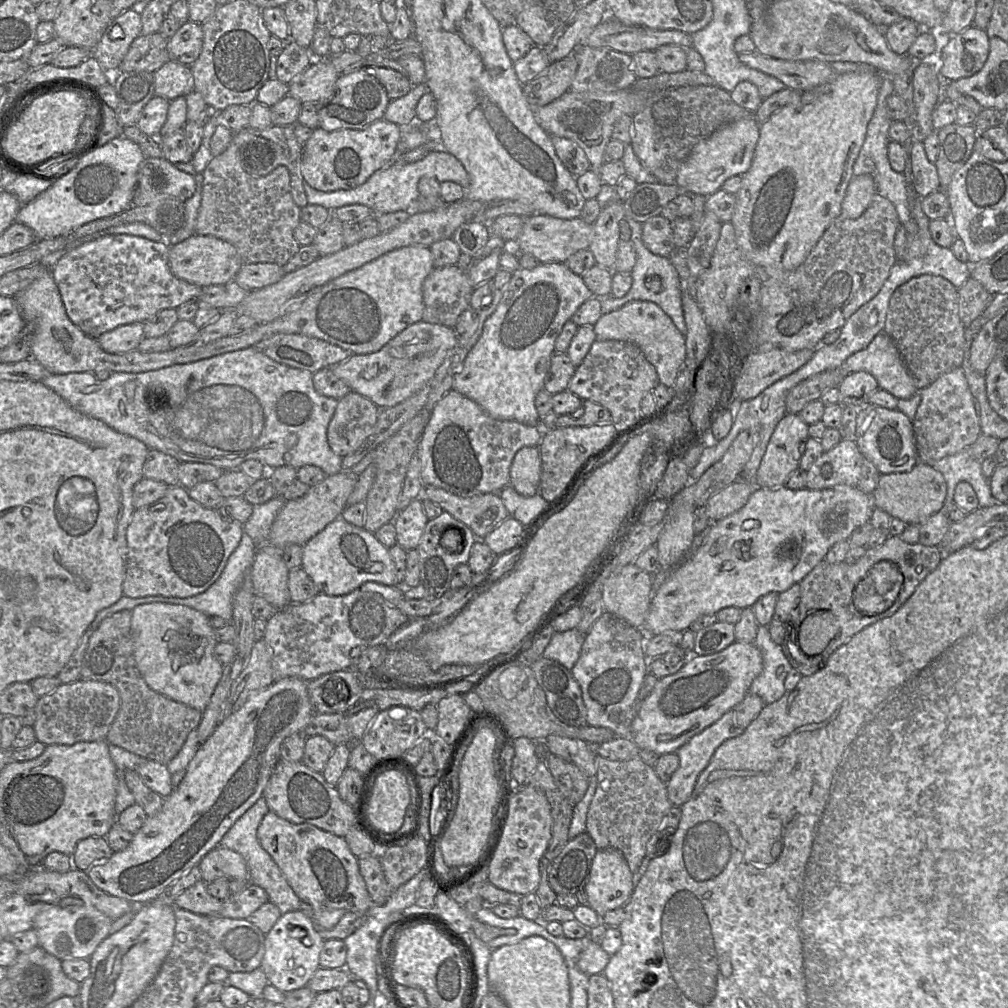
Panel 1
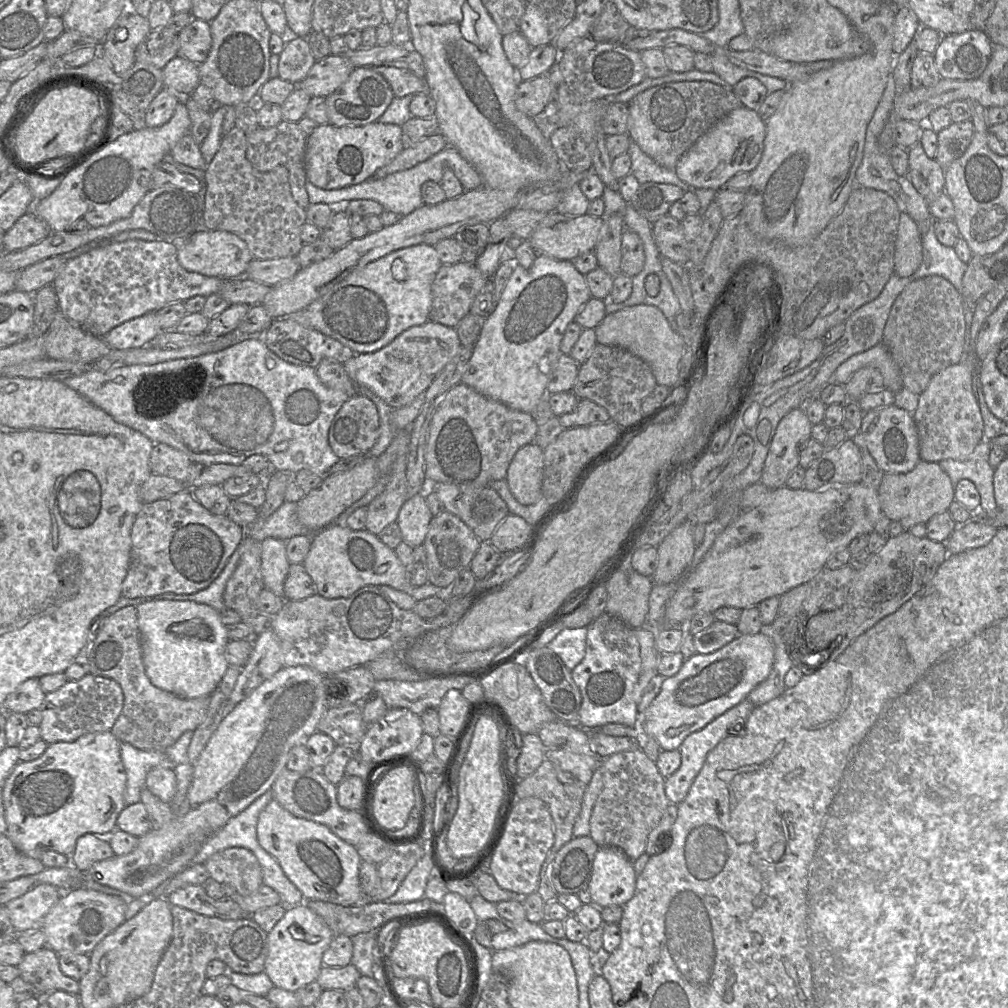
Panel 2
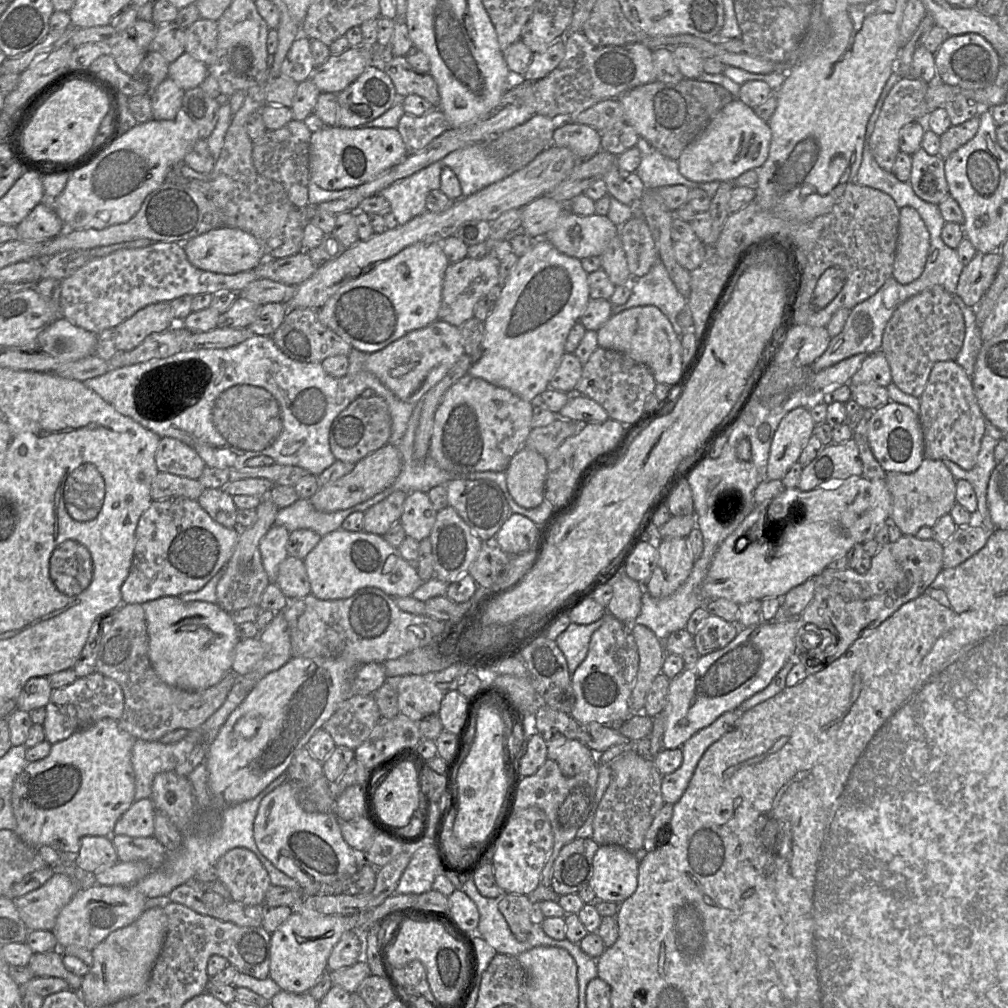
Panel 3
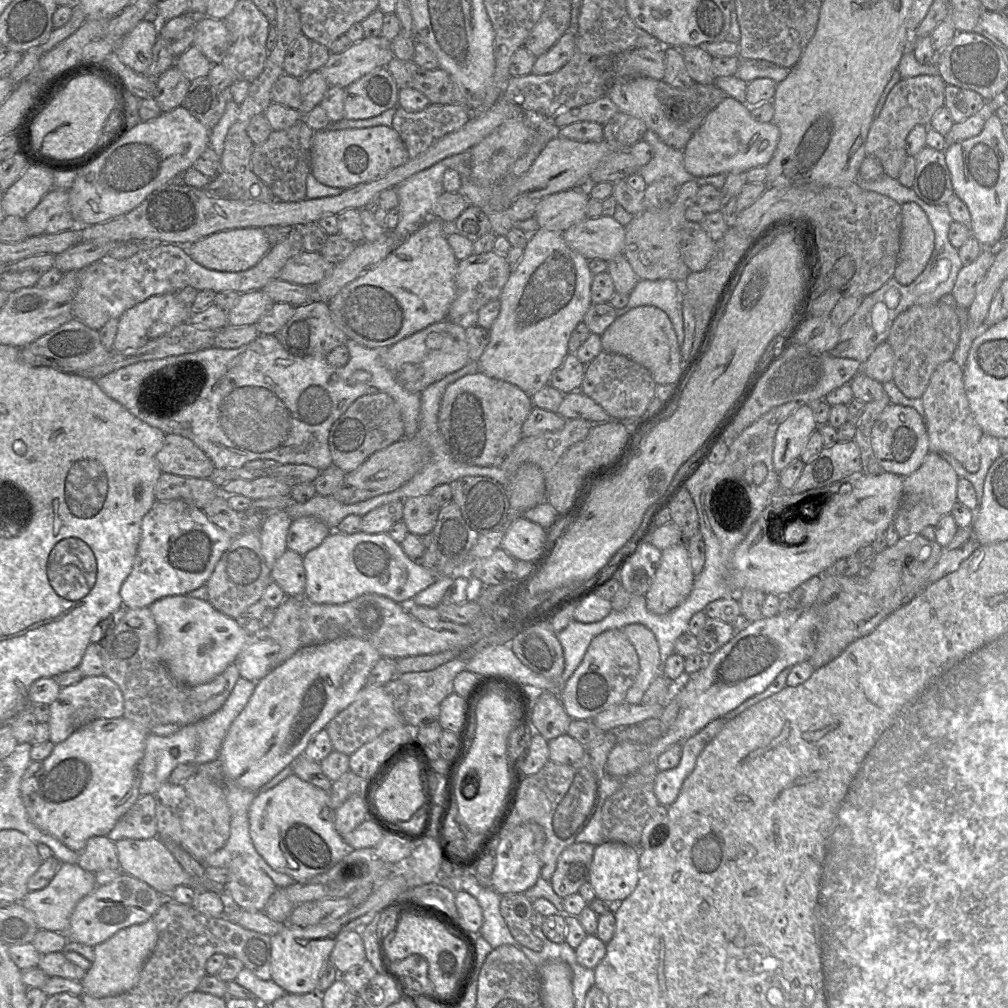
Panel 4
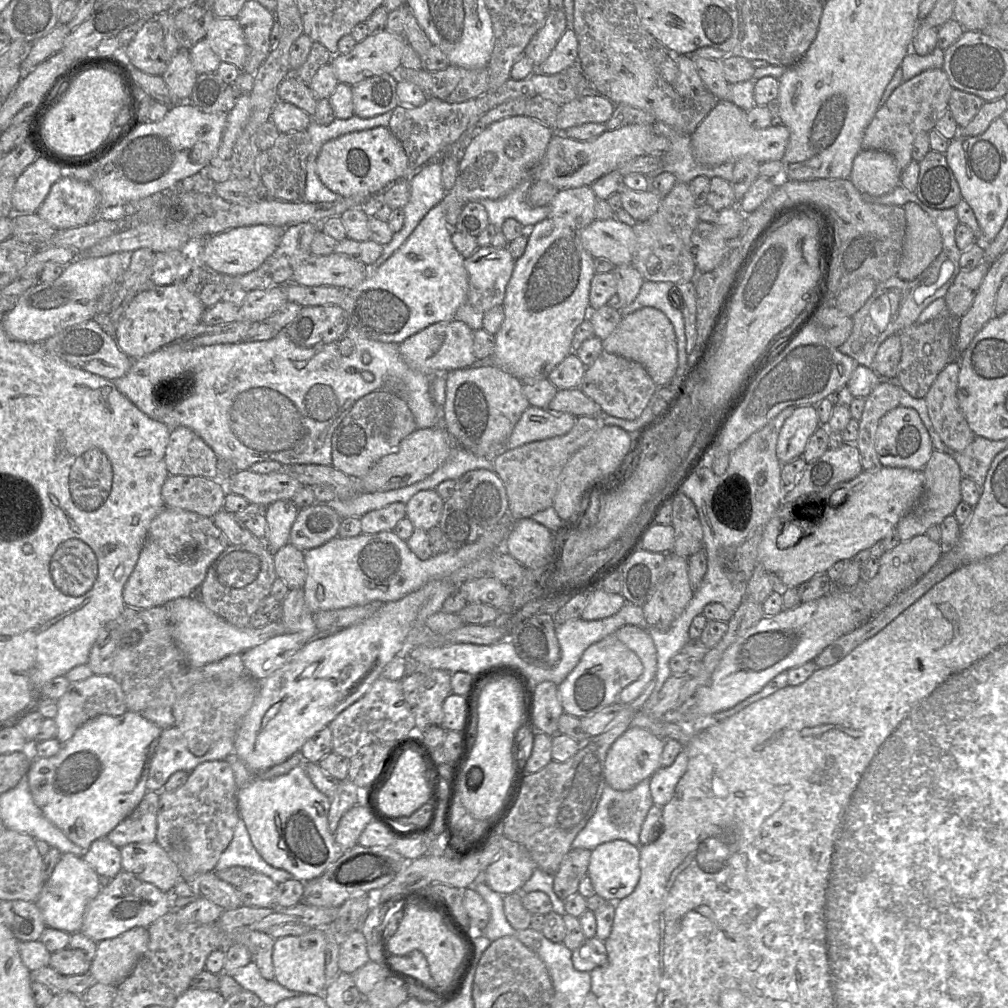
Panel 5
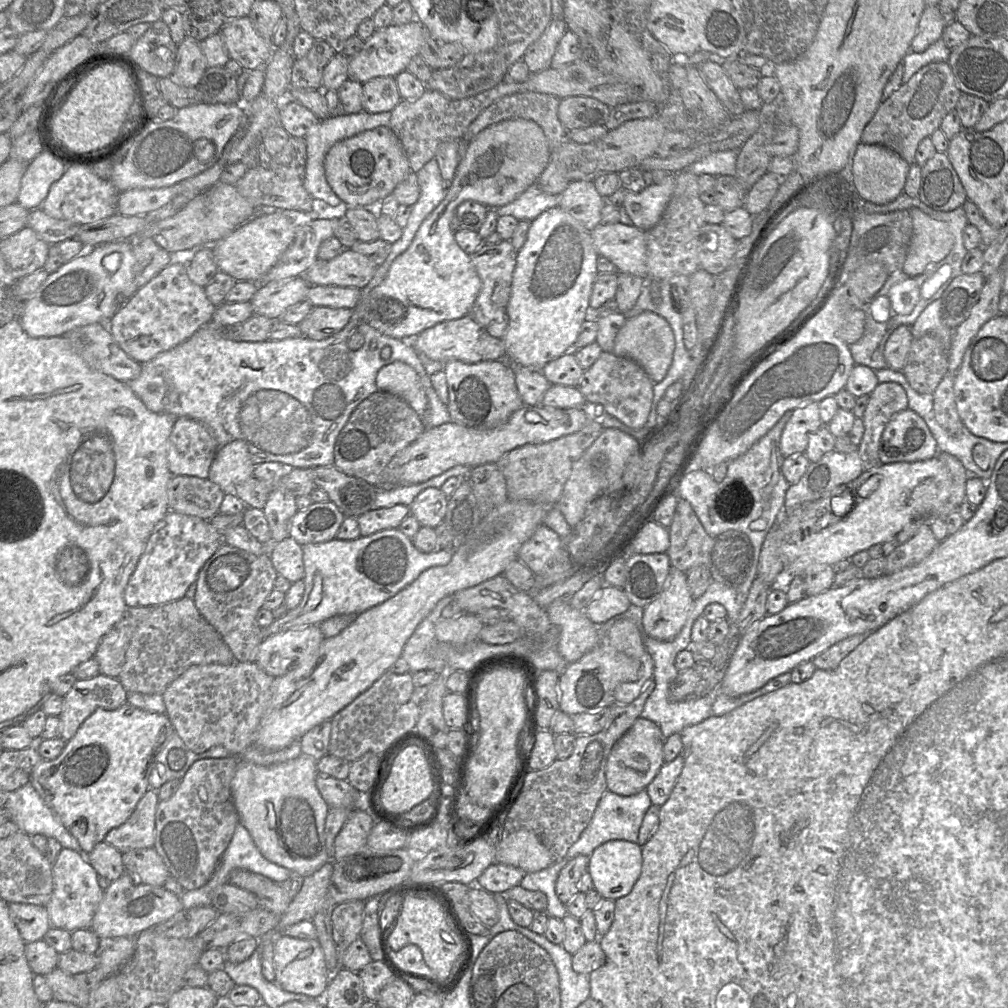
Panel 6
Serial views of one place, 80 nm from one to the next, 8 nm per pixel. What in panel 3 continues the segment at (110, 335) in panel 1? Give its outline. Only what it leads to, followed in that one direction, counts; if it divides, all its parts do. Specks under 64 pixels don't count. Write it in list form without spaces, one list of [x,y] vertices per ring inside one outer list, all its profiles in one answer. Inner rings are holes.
[[[169,302],[149,304],[114,328],[114,345],[117,351],[130,351],[147,336],[167,330],[176,322]]]

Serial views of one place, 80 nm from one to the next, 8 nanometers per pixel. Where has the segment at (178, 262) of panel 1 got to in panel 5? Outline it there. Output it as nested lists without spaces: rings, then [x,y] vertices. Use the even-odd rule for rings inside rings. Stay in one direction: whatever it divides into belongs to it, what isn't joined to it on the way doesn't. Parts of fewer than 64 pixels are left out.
[[[257,224],[231,228],[204,239],[200,262],[210,271],[237,276],[257,269],[277,248],[285,228]]]

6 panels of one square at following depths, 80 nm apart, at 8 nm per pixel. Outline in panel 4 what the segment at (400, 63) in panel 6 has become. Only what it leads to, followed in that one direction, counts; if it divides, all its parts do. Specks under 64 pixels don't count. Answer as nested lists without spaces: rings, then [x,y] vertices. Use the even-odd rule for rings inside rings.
[[[382,36],[363,38],[346,51],[330,54],[319,70],[331,86],[347,88],[377,68],[385,68],[394,58],[391,42]]]

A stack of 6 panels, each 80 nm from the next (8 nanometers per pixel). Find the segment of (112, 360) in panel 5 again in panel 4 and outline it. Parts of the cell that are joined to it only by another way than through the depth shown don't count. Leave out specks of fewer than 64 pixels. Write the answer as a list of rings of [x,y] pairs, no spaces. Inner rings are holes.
[[[73,318],[20,349],[20,358],[33,367],[46,366],[60,371],[80,374],[103,363],[111,355],[102,344],[99,331]]]

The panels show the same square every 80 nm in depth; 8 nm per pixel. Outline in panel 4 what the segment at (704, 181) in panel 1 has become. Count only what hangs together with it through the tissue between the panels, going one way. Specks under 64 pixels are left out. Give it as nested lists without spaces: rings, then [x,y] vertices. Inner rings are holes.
[[[734,98],[723,99],[707,115],[683,150],[686,171],[697,177],[706,177],[746,172],[758,166],[766,166],[777,147],[780,130],[773,122],[761,123],[754,120],[750,108]]]

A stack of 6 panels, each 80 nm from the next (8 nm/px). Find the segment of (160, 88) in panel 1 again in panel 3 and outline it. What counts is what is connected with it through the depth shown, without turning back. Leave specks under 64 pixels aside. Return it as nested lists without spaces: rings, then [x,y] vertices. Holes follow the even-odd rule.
[[[186,52],[170,63],[168,69],[168,77],[184,91],[200,86],[207,75],[208,66]]]

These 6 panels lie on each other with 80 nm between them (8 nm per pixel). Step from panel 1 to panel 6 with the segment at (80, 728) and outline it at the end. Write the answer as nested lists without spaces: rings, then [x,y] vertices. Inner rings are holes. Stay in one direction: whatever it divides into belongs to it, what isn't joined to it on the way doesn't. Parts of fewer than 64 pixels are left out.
[[[98,674],[93,678],[77,680],[64,696],[63,709],[58,716],[61,724],[59,737],[68,742],[97,708],[116,710],[124,703],[127,703],[127,692],[117,677]]]

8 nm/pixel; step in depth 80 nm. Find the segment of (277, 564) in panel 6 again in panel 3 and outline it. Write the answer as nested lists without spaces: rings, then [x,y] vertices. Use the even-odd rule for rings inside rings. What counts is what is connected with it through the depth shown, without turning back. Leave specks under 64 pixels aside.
[[[290,555],[279,564],[275,584],[288,600],[301,599],[311,594],[304,562]]]

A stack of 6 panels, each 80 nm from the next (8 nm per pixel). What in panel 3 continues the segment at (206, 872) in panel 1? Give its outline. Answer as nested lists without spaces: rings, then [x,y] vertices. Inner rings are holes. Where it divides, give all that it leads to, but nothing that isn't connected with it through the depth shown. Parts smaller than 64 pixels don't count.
[[[233,848],[226,852],[215,864],[218,881],[223,883],[230,893],[230,899],[248,906],[261,906],[270,886],[269,875],[257,856],[247,848]]]

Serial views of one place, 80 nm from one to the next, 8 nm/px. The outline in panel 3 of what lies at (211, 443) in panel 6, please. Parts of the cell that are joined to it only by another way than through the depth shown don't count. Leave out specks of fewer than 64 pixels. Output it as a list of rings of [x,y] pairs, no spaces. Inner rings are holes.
[[[171,437],[160,438],[155,461],[160,472],[190,479],[198,479],[206,467],[193,448]]]

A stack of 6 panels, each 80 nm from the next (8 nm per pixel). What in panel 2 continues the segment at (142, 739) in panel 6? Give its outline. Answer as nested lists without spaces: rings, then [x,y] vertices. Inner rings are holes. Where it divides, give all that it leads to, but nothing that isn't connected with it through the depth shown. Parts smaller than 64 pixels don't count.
[[[111,731],[89,733],[74,742],[49,744],[37,759],[19,762],[3,787],[2,800],[7,823],[6,835],[23,854],[40,859],[48,850],[68,855],[76,849],[77,839],[87,833],[111,834],[119,814],[127,806],[124,799],[127,775],[121,758],[121,743]]]

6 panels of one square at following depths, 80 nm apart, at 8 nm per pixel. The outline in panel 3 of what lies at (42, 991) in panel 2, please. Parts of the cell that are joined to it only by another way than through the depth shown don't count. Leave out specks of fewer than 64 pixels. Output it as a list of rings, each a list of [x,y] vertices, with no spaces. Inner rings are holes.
[[[60,949],[44,953],[33,953],[28,967],[34,977],[58,977],[64,979],[69,989],[79,992],[83,977],[69,971],[62,961]]]

